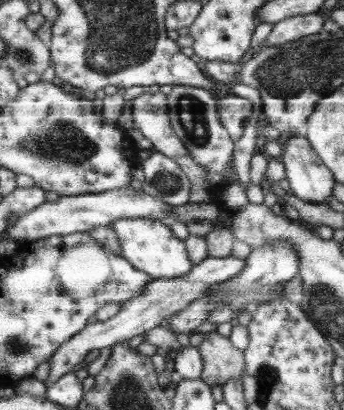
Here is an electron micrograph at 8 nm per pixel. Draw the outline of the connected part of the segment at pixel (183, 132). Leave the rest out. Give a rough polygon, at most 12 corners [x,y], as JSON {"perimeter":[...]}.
{"perimeter":[[173,85],[172,129],[195,163],[227,181],[234,142],[218,99]]}

